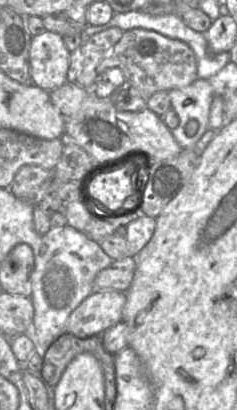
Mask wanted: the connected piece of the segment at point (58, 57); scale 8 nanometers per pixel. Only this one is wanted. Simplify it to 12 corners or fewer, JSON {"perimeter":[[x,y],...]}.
{"perimeter":[[58,33],[31,39],[32,85],[67,82],[70,52]]}

